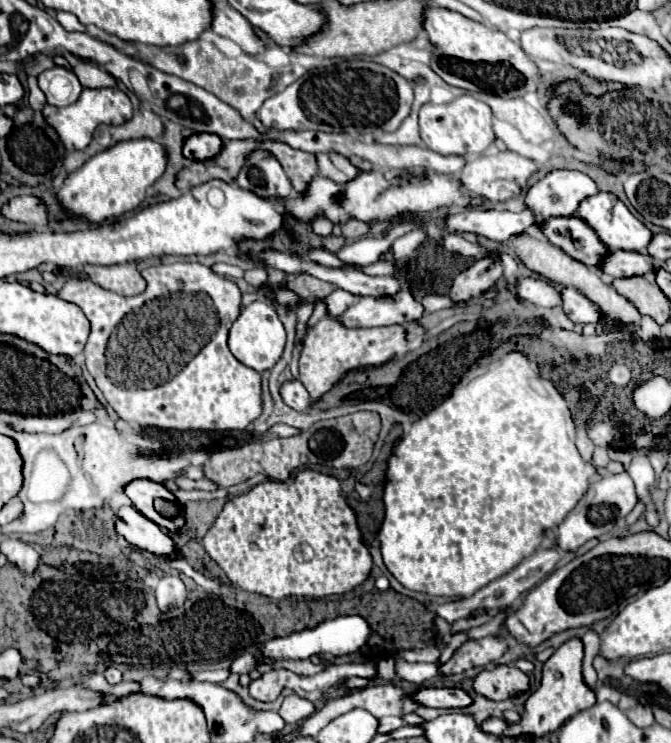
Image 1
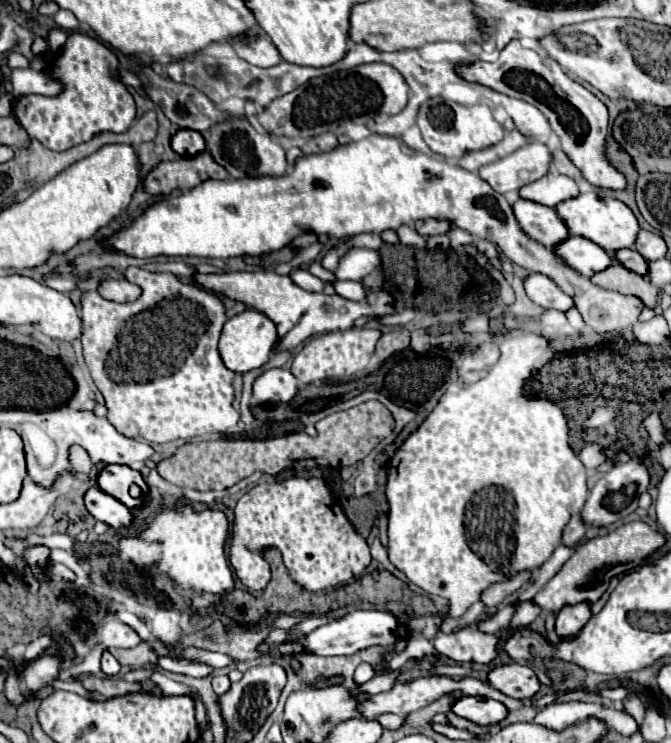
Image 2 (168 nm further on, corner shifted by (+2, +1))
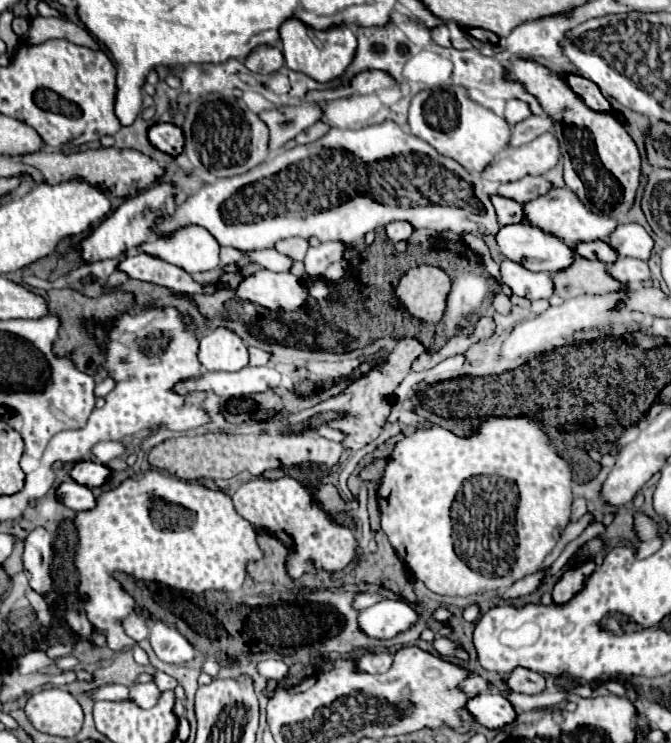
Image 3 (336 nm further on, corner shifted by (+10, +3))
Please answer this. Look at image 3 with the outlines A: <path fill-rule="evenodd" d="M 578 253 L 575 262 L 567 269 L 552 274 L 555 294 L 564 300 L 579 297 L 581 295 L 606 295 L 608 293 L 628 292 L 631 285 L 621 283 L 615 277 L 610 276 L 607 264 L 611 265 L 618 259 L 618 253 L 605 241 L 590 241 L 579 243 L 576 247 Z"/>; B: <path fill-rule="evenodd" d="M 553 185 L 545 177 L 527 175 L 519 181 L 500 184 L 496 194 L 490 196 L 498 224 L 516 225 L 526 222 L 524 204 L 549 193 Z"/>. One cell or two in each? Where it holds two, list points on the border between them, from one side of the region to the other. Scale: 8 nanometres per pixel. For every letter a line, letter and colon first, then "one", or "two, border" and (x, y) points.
A: two, border (578, 256), (602, 260), (606, 264)
B: two, border (496, 194), (506, 196), (523, 204)

